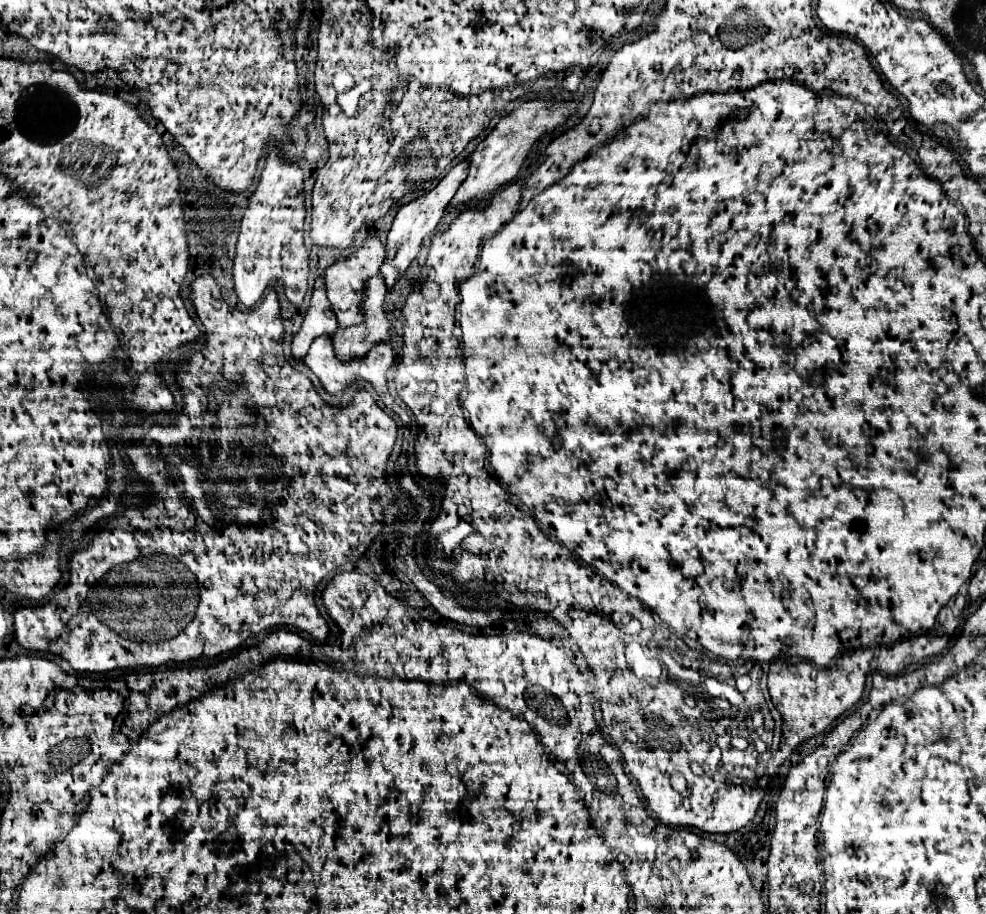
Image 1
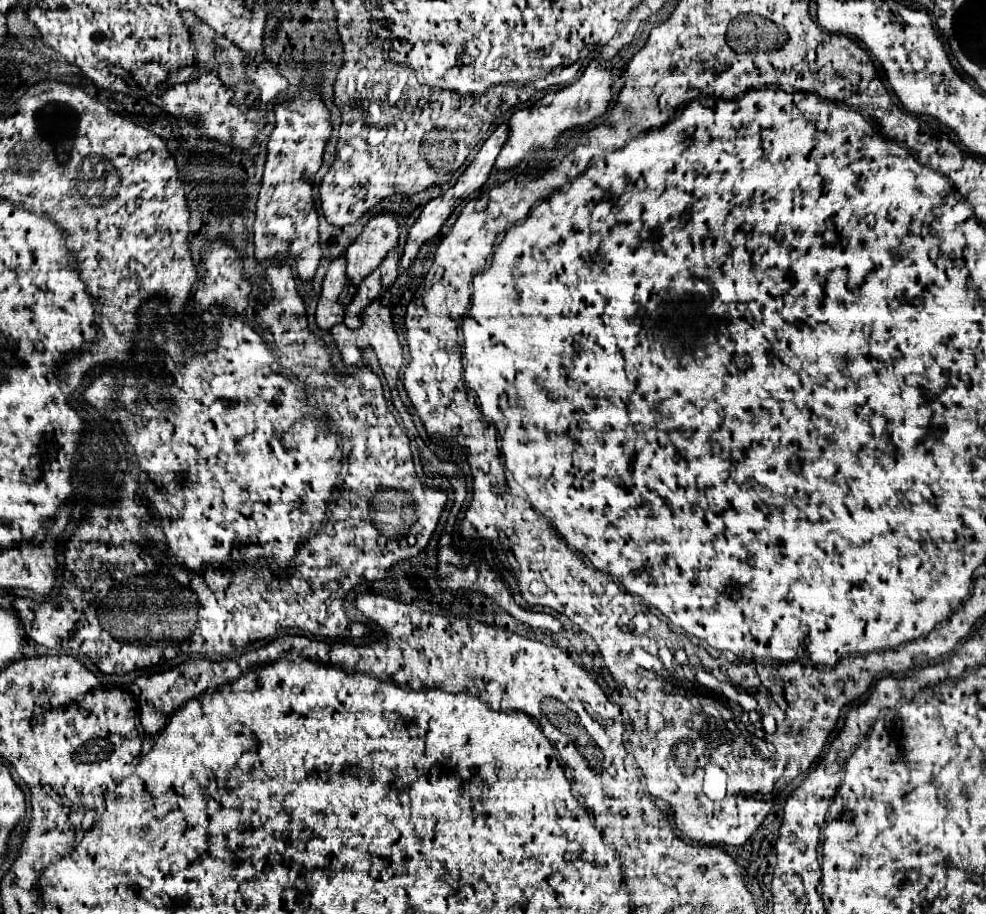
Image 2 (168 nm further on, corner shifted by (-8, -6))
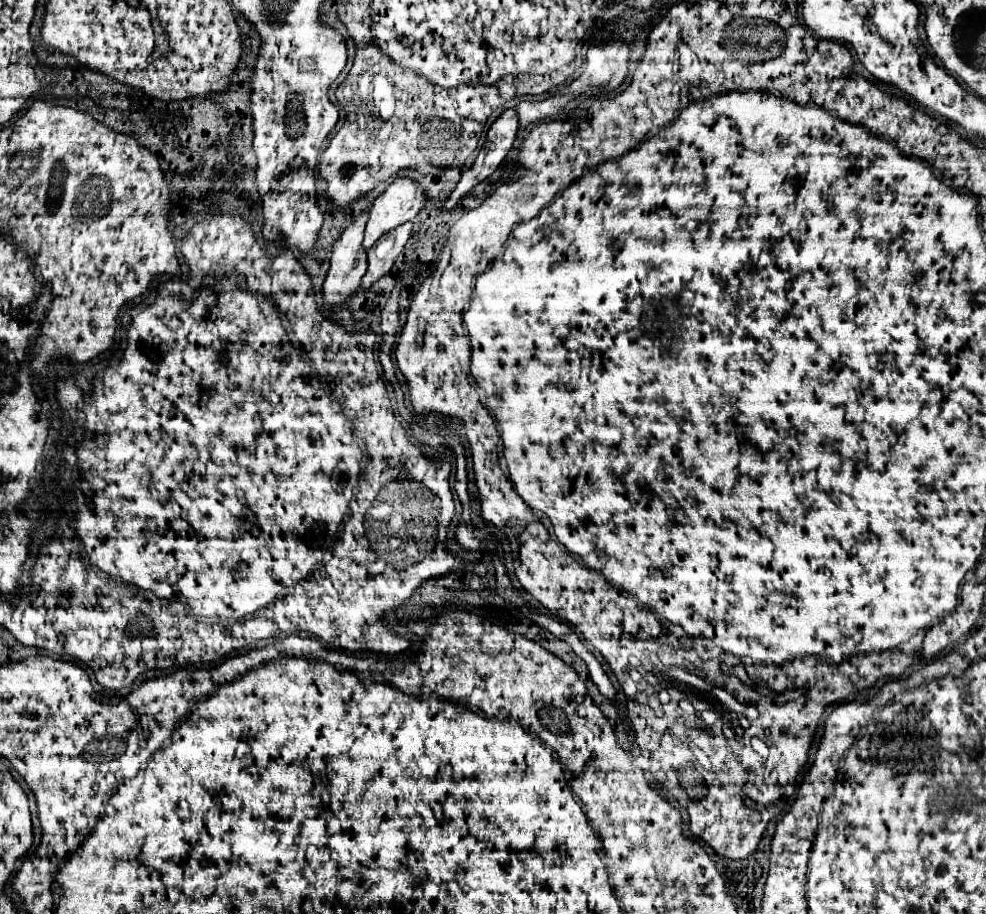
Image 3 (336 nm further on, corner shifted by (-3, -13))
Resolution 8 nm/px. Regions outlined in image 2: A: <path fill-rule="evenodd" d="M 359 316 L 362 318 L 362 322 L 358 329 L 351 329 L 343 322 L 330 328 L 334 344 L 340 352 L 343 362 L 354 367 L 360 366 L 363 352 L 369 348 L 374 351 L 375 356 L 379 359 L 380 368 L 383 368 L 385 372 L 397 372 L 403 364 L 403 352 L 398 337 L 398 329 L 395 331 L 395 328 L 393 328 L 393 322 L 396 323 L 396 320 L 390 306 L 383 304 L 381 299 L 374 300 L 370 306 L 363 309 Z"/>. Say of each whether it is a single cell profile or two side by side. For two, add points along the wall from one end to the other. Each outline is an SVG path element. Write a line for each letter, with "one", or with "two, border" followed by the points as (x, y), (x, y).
A: one

